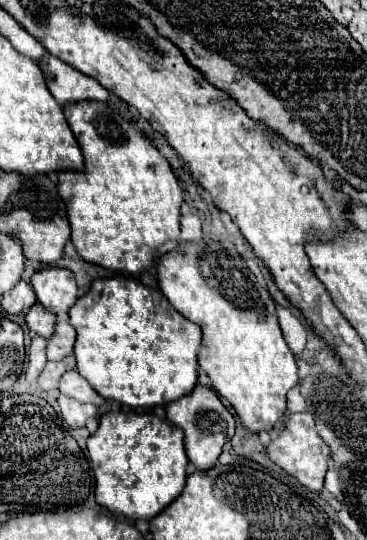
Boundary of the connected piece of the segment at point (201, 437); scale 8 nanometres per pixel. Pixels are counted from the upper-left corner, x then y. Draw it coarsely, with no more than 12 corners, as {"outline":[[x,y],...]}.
{"outline":[[205,385],[165,405],[205,471],[235,433],[235,417]]}

